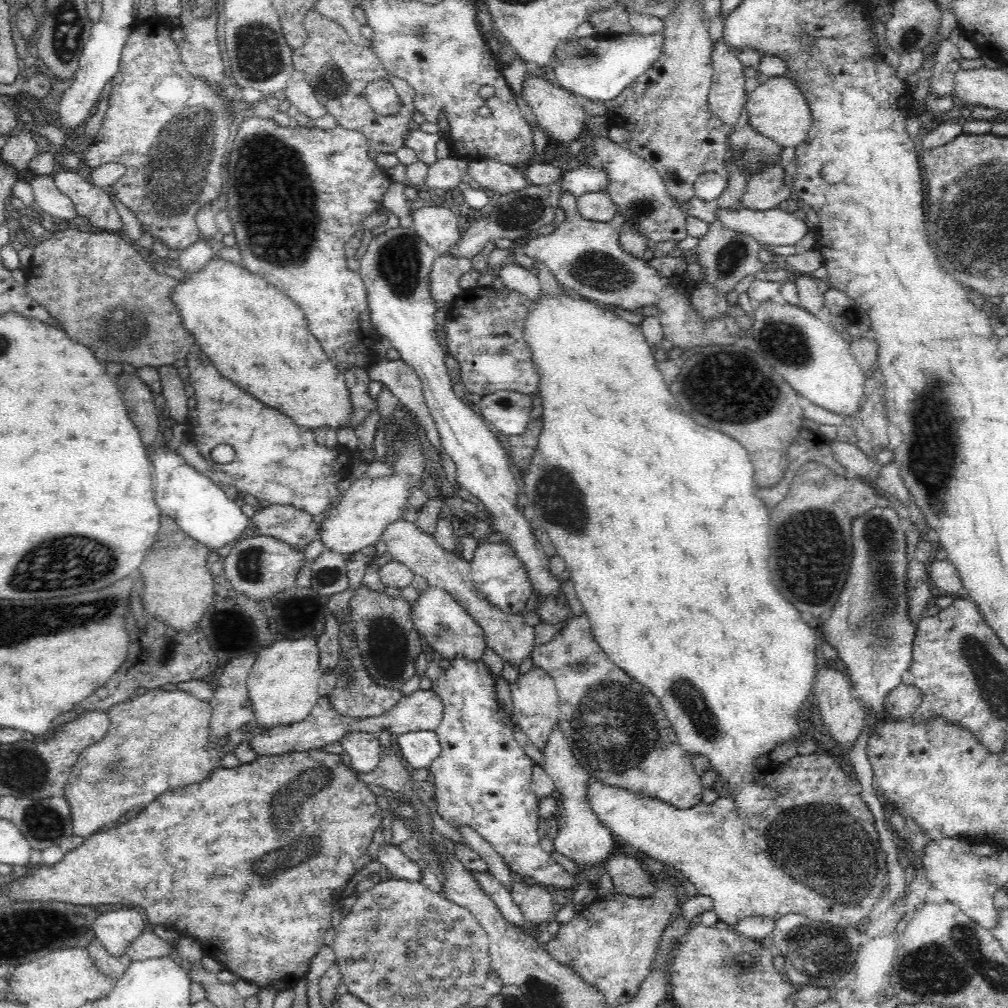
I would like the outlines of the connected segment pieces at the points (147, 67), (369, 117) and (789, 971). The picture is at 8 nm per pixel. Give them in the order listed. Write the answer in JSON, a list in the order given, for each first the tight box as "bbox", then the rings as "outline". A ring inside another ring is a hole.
[{"bbox":[82,16,238,251],"outline":[[[155,16],[154,18],[146,19],[139,18],[130,32],[128,32],[128,38],[126,38],[126,42],[124,42],[122,48],[118,72],[114,75],[114,78],[111,78],[111,85],[113,87],[109,95],[108,109],[103,118],[98,135],[92,138],[92,143],[84,151],[82,166],[86,170],[91,170],[94,166],[100,164],[123,164],[125,168],[123,177],[116,181],[113,186],[115,195],[128,210],[134,213],[136,219],[138,219],[139,225],[142,225],[142,229],[146,229],[146,231],[150,232],[156,241],[160,240],[160,242],[164,242],[170,249],[184,251],[192,244],[198,242],[198,240],[201,240],[201,233],[195,222],[198,210],[200,210],[204,204],[216,200],[216,197],[220,194],[220,190],[222,190],[222,164],[225,164],[229,153],[226,140],[228,140],[230,126],[237,124],[238,112],[234,109],[232,99],[230,99],[231,92],[229,89],[225,89],[229,95],[224,95],[224,93],[222,93],[222,86],[215,86],[215,84],[211,84],[207,78],[191,75],[185,70],[179,57],[176,40],[174,40],[171,35],[172,30],[175,28],[174,25],[167,22],[166,18]]]},{"bbox":[292,9,415,156],"outline":[[[310,9],[303,23],[306,40],[293,52],[292,66],[295,71],[305,74],[306,82],[313,88],[316,96],[337,123],[348,130],[356,130],[367,138],[369,156],[395,154],[402,147],[404,136],[412,125],[411,116],[415,110],[413,93],[408,85],[398,77],[388,74],[380,65],[373,47],[363,48],[350,39],[348,31],[340,24],[326,19],[320,13]],[[372,80],[392,82],[400,100],[399,112],[393,115],[378,115],[366,101],[364,88]]]},{"bbox":[769,913,861,989],"outline":[[[788,913],[775,921],[769,935],[772,950],[784,956],[784,976],[794,987],[815,986],[829,989],[850,973],[861,945],[861,933],[852,926],[842,929],[826,921],[814,921],[801,914]]]}]

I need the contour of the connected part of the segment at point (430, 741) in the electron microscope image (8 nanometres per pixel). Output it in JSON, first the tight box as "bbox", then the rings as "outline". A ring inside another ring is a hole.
{"bbox":[396,731,442,770],"outline":[[[435,731],[406,732],[399,735],[396,742],[402,751],[402,758],[415,770],[429,769],[442,752],[442,745]]]}

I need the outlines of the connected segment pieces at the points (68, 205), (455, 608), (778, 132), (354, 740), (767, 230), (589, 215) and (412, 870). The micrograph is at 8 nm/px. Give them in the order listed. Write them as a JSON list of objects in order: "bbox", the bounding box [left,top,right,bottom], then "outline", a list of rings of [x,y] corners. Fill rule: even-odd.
[{"bbox":[28,174,78,220],"outline":[[[34,174],[28,183],[32,187],[36,204],[44,212],[62,220],[78,218],[72,201],[66,195],[58,192],[51,175]]]},{"bbox":[411,586,487,660],"outline":[[[429,586],[426,590],[421,591],[417,601],[413,602],[411,607],[414,626],[431,656],[438,659],[448,658],[448,660],[452,660],[458,654],[468,660],[482,658],[482,654],[487,649],[484,631],[450,593],[444,589]]]},{"bbox":[743,76,812,148],"outline":[[[784,76],[763,80],[750,94],[747,94],[743,110],[746,110],[748,123],[754,131],[784,148],[795,147],[802,143],[812,122],[810,109],[806,105],[802,91]]]},{"bbox":[339,732,381,774],"outline":[[[364,732],[346,734],[339,741],[351,759],[351,768],[356,774],[370,774],[379,764],[381,744],[377,735]]]},{"bbox":[713,203,808,246],"outline":[[[713,203],[716,219],[733,232],[746,234],[759,245],[795,246],[808,232],[807,225],[795,214],[784,212],[778,207],[766,210],[750,208],[720,208]]]},{"bbox":[576,191,617,222],"outline":[[[604,191],[587,192],[576,200],[576,208],[582,218],[593,222],[613,222],[617,216],[616,205]]]},{"bbox":[377,844,424,882],"outline":[[[392,844],[379,848],[377,860],[382,862],[383,866],[386,866],[390,874],[394,875],[394,878],[412,882],[421,882],[422,880],[422,868],[424,865],[412,860]]]}]

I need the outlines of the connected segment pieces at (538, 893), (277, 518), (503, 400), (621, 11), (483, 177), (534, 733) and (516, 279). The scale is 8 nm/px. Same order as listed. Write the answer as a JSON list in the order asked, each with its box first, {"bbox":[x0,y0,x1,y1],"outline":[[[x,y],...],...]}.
[{"bbox":[511,883,553,925],"outline":[[[524,883],[513,884],[511,895],[514,904],[520,907],[524,921],[539,925],[553,917],[552,896],[546,888],[535,884],[533,887]]]},{"bbox":[250,504,319,552],"outline":[[[271,504],[254,512],[250,528],[258,528],[259,534],[273,536],[286,544],[291,544],[300,552],[306,544],[318,537],[319,527],[312,515],[302,512],[292,505]]]},{"bbox":[476,390,533,436],"outline":[[[496,390],[484,394],[476,404],[476,408],[486,424],[492,424],[496,430],[500,430],[506,436],[516,436],[516,434],[523,434],[531,420],[532,401],[533,397],[530,394],[522,394],[515,390]]]},{"bbox":[588,1,633,38],"outline":[[[618,1],[608,10],[592,13],[588,22],[596,28],[596,34],[606,38],[614,37],[618,34],[630,34],[633,29],[629,24],[628,10],[622,1]]]},{"bbox":[468,160,526,195],"outline":[[[470,160],[468,163],[469,179],[474,179],[483,188],[488,188],[500,195],[508,194],[526,187],[526,178],[516,168],[493,160]]]},{"bbox":[510,666,560,752],"outline":[[[534,666],[524,676],[519,677],[514,684],[511,684],[510,688],[516,724],[524,731],[532,745],[544,752],[552,730],[556,730],[560,722],[559,695],[552,677],[546,671]]]},{"bbox":[499,264,542,301],"outline":[[[518,264],[504,266],[499,273],[502,283],[510,291],[524,294],[530,301],[542,300],[542,288],[538,276],[530,273],[526,267]]]}]

